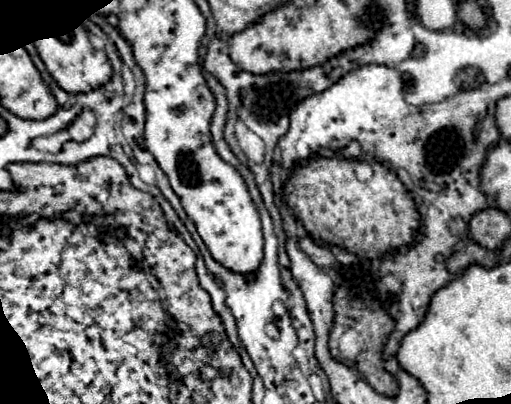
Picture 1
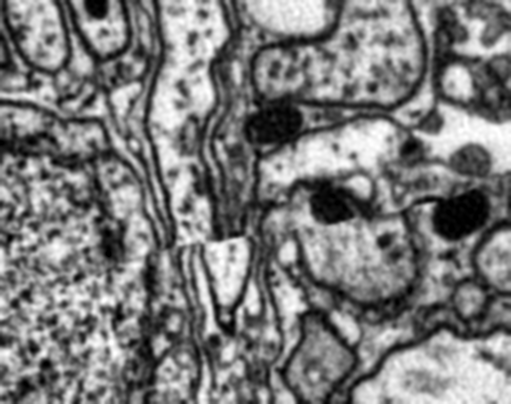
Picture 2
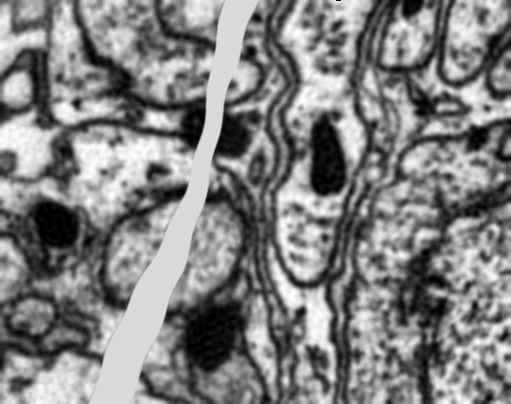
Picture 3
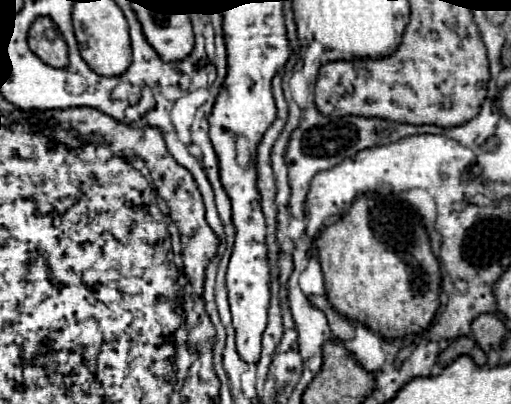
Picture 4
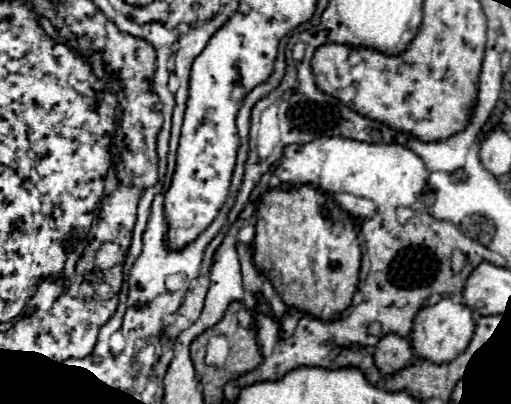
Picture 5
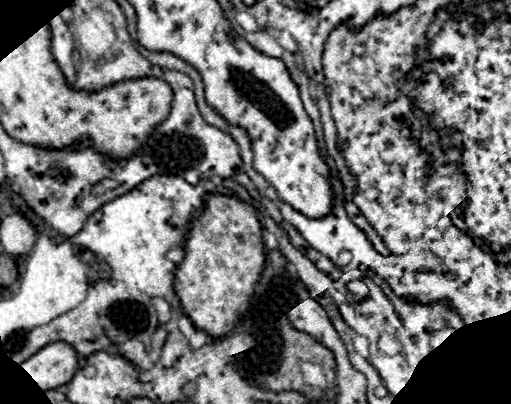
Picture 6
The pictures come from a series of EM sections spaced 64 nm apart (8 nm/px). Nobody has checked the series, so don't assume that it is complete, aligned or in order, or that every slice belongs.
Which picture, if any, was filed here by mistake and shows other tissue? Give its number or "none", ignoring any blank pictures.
none

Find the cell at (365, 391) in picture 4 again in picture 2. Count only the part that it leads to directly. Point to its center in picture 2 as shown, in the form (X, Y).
(320, 345)

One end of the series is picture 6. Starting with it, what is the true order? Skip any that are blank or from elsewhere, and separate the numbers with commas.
6, 3, 1, 5, 2, 4

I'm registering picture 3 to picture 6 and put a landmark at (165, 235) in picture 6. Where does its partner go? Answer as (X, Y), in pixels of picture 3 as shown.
(140, 184)

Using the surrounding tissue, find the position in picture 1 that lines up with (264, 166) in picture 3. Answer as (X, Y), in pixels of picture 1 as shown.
(245, 142)

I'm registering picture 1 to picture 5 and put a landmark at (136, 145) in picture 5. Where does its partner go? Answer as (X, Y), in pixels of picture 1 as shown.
(156, 241)

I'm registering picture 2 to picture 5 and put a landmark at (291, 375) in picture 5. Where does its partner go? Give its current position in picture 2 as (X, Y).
(390, 359)

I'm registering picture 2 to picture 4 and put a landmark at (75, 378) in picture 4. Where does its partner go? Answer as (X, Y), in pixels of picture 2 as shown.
(54, 361)

